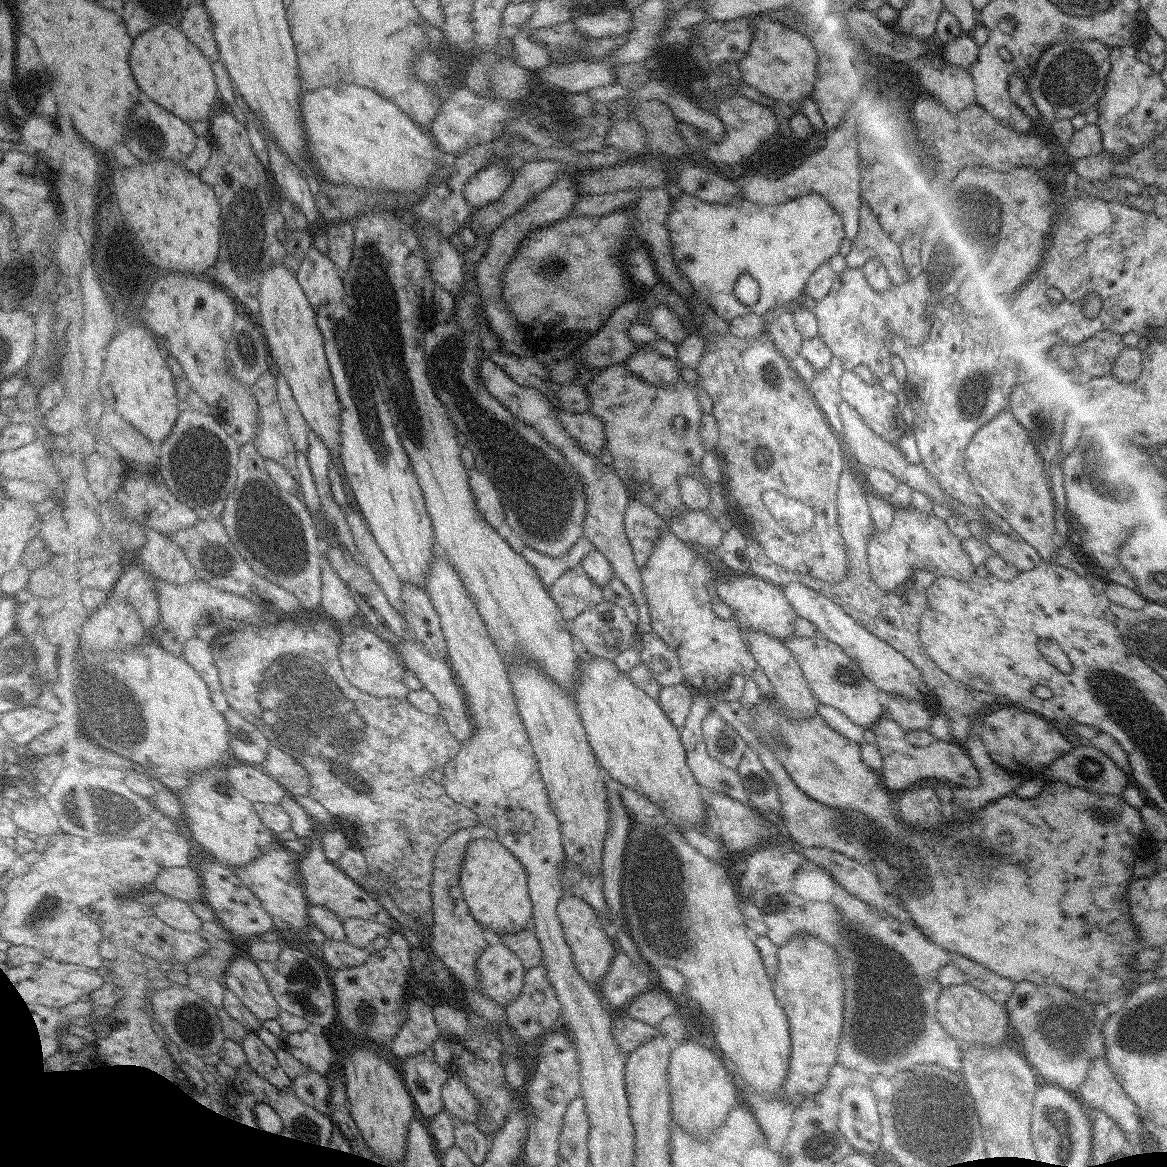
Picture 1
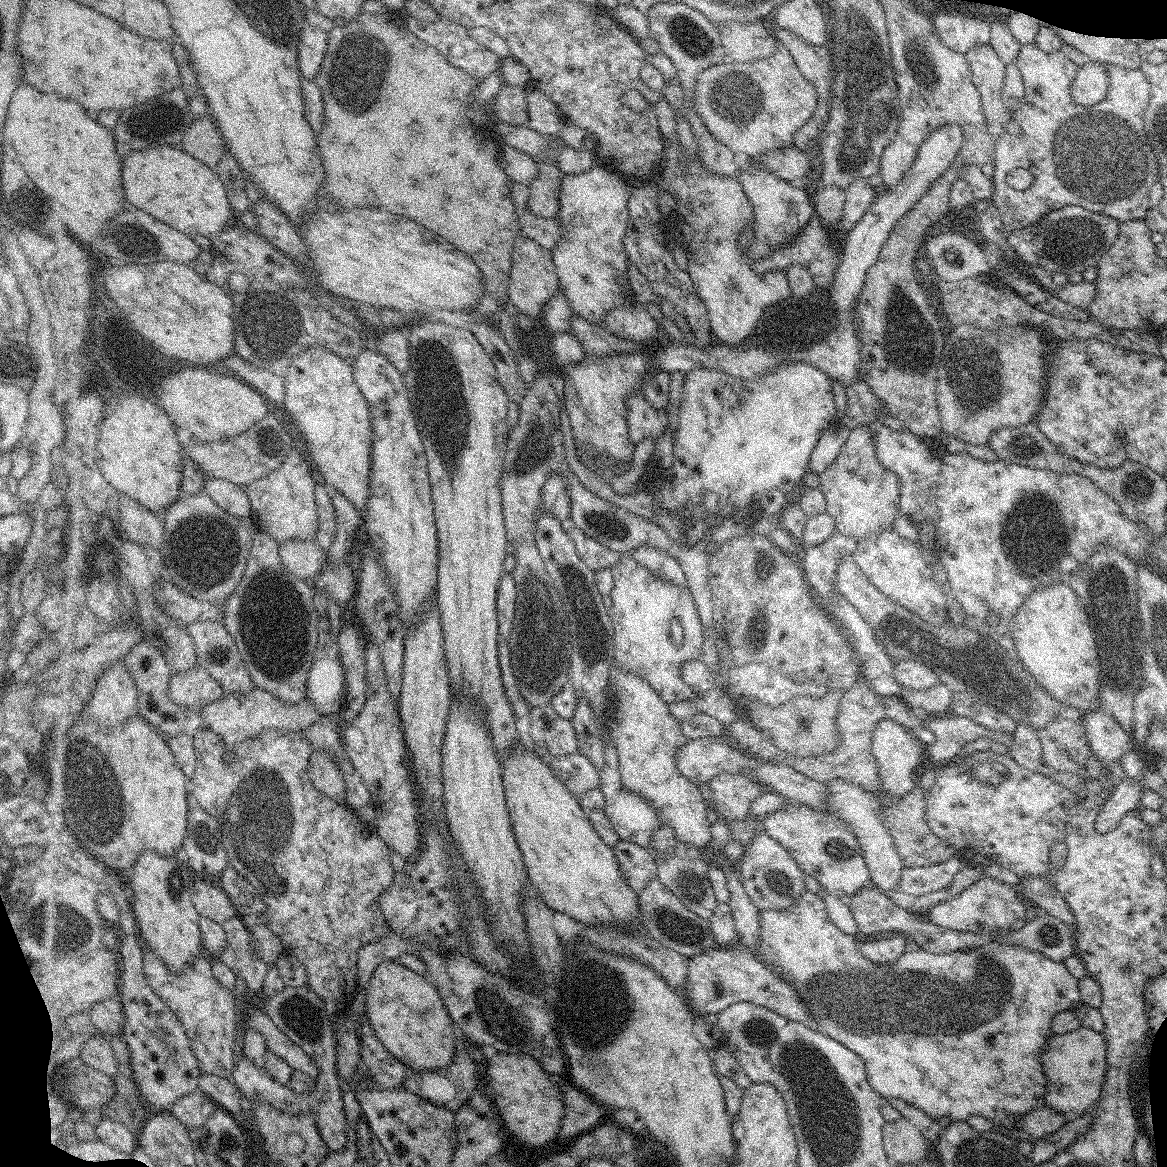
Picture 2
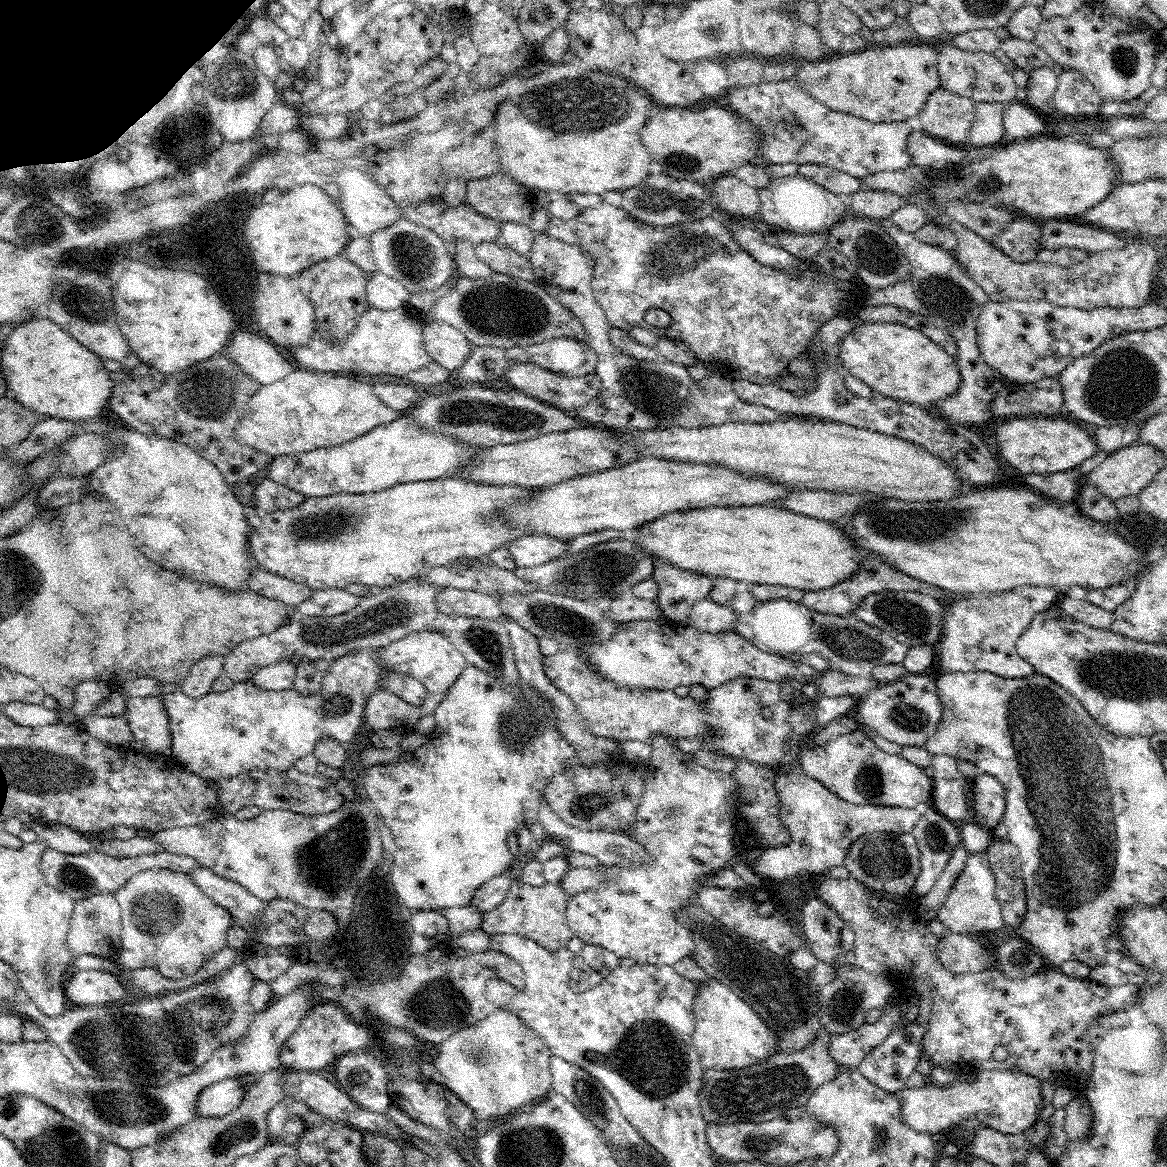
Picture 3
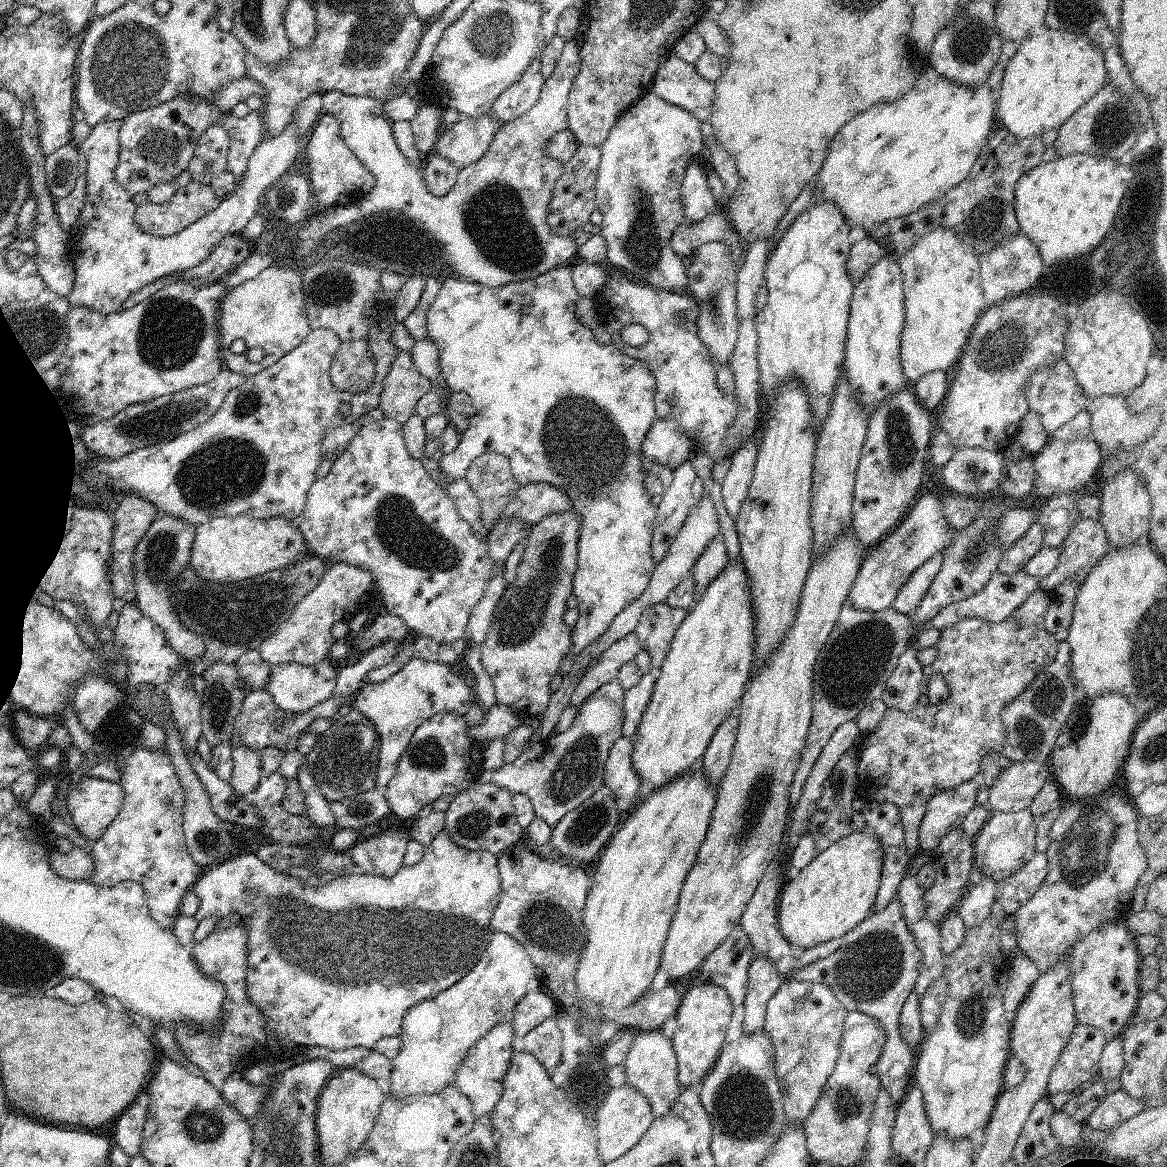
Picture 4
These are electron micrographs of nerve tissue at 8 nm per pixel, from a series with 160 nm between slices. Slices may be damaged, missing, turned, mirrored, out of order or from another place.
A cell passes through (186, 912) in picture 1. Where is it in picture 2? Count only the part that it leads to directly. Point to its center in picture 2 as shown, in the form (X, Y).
(96, 1054)

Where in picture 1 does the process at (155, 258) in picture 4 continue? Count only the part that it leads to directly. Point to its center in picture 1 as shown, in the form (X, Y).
(1134, 109)

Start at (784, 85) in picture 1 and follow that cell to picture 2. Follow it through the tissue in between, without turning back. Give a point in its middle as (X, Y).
(779, 210)

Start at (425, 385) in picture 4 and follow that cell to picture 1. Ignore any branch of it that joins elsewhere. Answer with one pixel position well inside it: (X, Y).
(981, 230)

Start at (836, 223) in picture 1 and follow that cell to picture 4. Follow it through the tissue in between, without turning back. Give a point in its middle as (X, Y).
(566, 411)

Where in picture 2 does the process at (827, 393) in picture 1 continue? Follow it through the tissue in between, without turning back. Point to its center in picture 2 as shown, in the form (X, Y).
(820, 563)

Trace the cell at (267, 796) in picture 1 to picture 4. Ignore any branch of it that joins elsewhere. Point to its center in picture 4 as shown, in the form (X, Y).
(1015, 790)

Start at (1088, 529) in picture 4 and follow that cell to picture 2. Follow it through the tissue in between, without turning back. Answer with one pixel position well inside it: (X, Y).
(151, 676)

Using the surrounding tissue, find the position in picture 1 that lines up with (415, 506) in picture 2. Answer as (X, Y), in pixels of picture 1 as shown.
(363, 401)

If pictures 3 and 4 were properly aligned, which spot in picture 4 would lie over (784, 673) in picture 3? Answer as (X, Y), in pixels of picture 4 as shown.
(555, 709)

